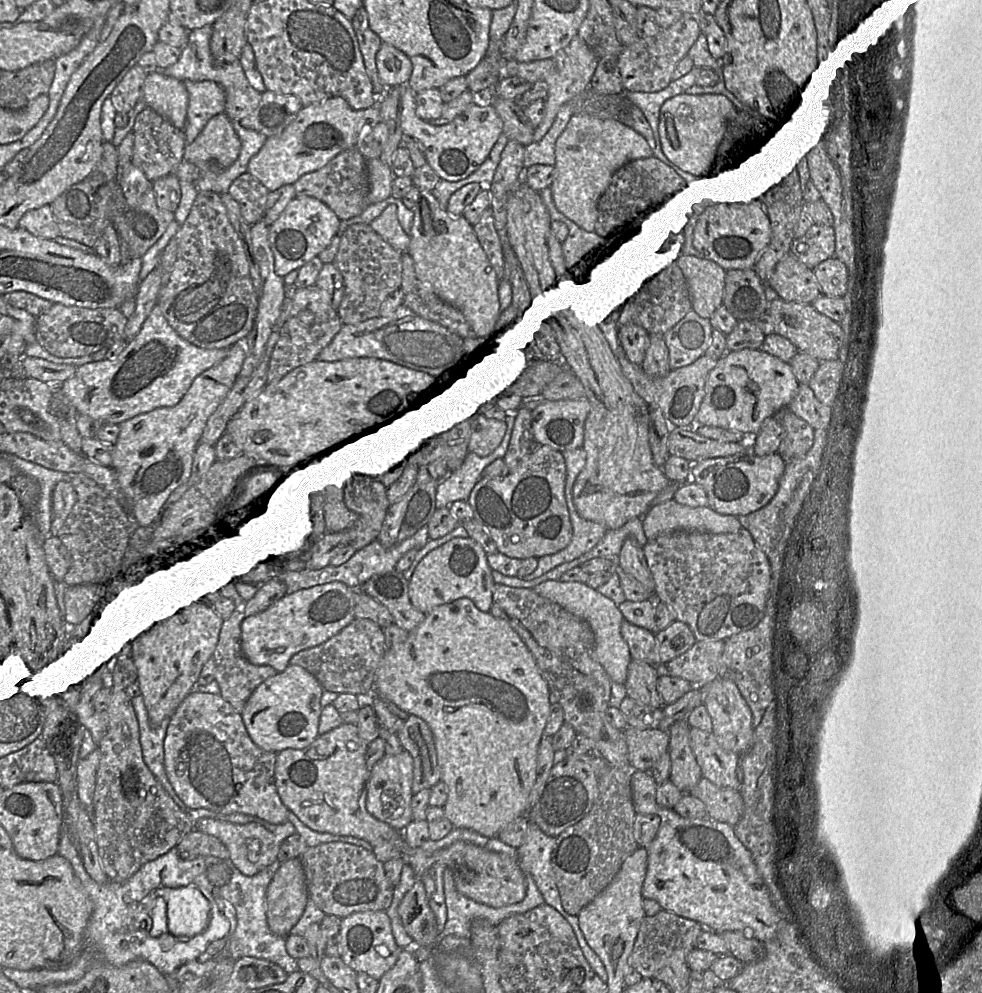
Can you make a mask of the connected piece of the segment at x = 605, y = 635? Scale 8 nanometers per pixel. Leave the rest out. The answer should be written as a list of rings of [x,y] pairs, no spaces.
[[[549,580],[535,586],[533,590],[536,594],[557,603],[589,624],[594,634],[592,658],[604,668],[612,683],[623,684],[632,659],[628,645],[621,635],[621,625],[624,619],[618,605],[585,583]]]

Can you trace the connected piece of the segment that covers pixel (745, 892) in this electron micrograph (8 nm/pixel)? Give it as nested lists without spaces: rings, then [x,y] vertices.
[[[633,771],[631,790],[635,811],[637,814],[656,814],[661,819],[656,837],[646,848],[647,871],[642,896],[657,901],[665,911],[698,922],[706,930],[716,933],[739,931],[762,943],[771,940],[779,928],[779,917],[751,853],[736,837],[734,827],[707,816],[699,819],[681,817],[673,808],[665,808],[657,803],[657,787],[658,784],[649,771]]]

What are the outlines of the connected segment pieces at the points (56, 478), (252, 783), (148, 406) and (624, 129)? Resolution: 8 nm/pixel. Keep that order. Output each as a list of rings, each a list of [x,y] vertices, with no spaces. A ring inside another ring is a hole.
[[[9,457],[12,464],[22,473],[35,478],[40,486],[42,502],[50,504],[51,494],[55,485],[60,481],[67,481],[72,484],[73,476],[76,474],[64,473],[44,468],[35,463],[23,460],[18,457]]]
[[[190,693],[169,718],[163,747],[167,778],[177,796],[189,809],[205,808],[223,815],[241,813],[275,825],[288,821],[291,812],[282,803],[274,781],[277,753],[265,751],[253,743],[241,714],[219,694]]]
[[[157,303],[137,335],[114,360],[77,367],[62,389],[80,415],[103,425],[118,424],[158,408],[175,406],[200,374],[221,362],[228,349],[203,349],[186,341],[169,325]]]
[[[574,114],[570,118],[565,130],[563,131],[563,133],[560,135],[560,137],[556,141],[555,156],[556,156],[556,163],[554,165],[554,168],[556,169],[556,177],[550,189],[552,190],[553,200],[555,202],[557,209],[562,214],[564,214],[567,218],[575,222],[582,229],[586,230],[587,232],[596,233],[597,235],[599,235],[597,233],[597,229],[599,228],[599,215],[598,215],[598,208],[597,208],[598,201],[600,197],[602,196],[602,194],[607,189],[607,187],[609,186],[613,174],[623,165],[627,164],[628,162],[638,160],[638,159],[654,157],[652,148],[650,147],[647,140],[642,135],[640,135],[638,132],[633,130],[631,127],[626,126],[625,124],[622,124],[616,120],[611,120],[611,119],[604,120],[604,119],[599,119],[599,118],[586,115],[586,114]]]

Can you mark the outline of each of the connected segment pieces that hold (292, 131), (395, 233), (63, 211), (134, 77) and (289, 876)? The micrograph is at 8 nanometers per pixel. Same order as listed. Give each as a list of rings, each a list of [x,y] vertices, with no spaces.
[[[341,97],[303,106],[284,130],[268,138],[249,160],[247,172],[270,192],[283,185],[293,184],[304,174],[323,168],[341,152],[356,147],[364,133],[380,122],[381,115],[377,106],[354,110]]]
[[[389,205],[378,218],[370,223],[370,226],[395,250],[402,254],[408,253],[410,235],[403,230],[397,217],[395,205]]]
[[[104,140],[102,155],[94,171],[82,181],[68,187],[50,206],[60,236],[93,247],[104,229],[112,225],[119,236],[119,247],[123,242],[131,258],[141,258],[174,221],[174,212],[157,206],[153,187],[142,194],[137,207],[131,208],[124,197],[117,175],[117,147]]]
[[[138,65],[131,68],[109,96],[117,113],[129,113],[141,99],[146,72]]]
[[[299,859],[281,862],[266,890],[266,916],[271,931],[286,938],[302,917],[308,901]]]

